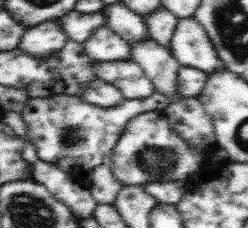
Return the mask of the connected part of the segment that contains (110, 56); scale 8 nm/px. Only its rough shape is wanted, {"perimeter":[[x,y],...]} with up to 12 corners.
{"perimeter":[[108,27],[83,44],[99,63],[132,61],[132,45]]}

